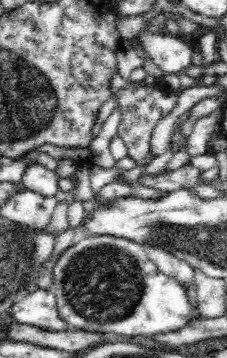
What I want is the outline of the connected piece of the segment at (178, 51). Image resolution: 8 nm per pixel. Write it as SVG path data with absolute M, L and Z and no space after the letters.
M142 30L139 36L145 52L164 73L176 74L192 64L192 54L196 46L188 45L173 34L160 35Z

